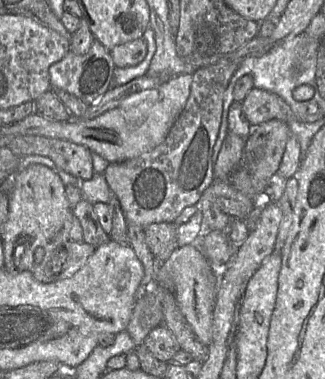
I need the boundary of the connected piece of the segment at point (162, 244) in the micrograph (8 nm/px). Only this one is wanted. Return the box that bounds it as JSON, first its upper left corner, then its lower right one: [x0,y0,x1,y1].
[144,223,179,262]

